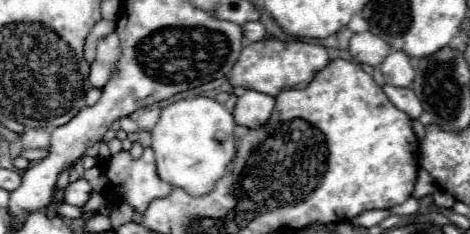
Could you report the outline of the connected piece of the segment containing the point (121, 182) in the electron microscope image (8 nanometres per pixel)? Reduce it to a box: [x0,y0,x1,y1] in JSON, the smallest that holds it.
[105,149,173,213]

